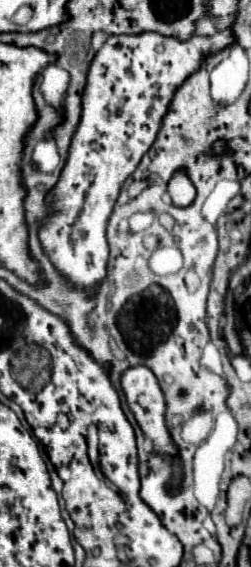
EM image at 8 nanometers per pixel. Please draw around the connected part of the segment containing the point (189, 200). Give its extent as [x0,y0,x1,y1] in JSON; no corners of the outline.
[168,171,196,207]

